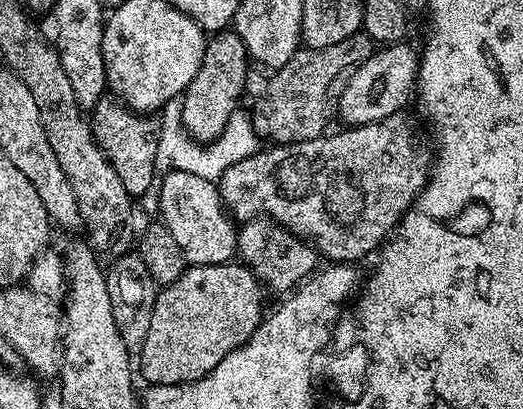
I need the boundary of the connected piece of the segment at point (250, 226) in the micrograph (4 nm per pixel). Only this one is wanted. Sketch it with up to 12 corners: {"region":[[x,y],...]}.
{"region":[[267,218],[239,225],[239,259],[269,293],[317,271],[307,240]]}

